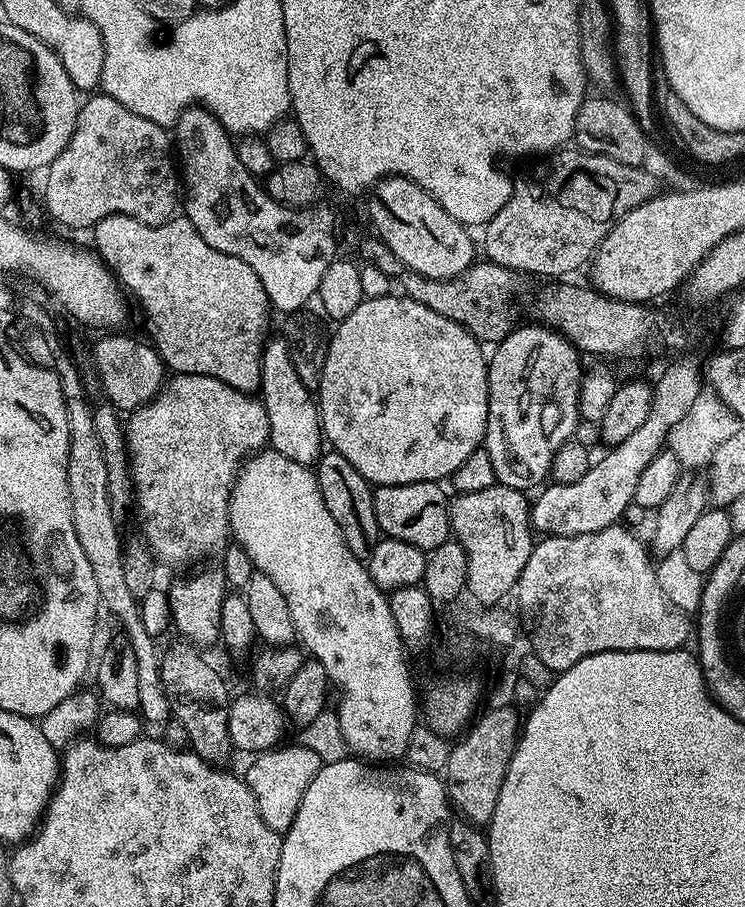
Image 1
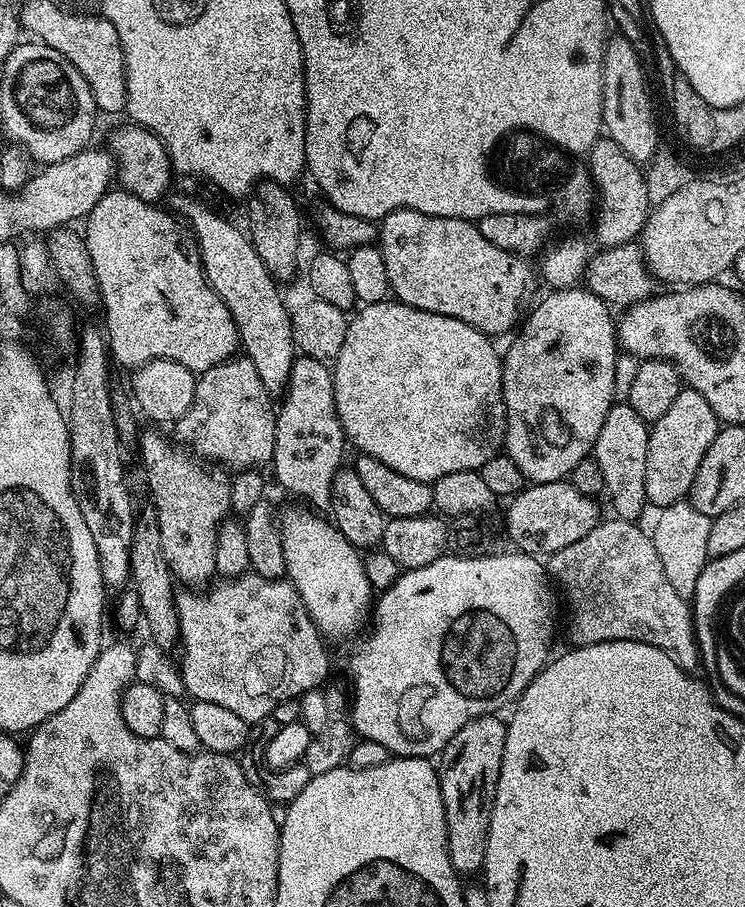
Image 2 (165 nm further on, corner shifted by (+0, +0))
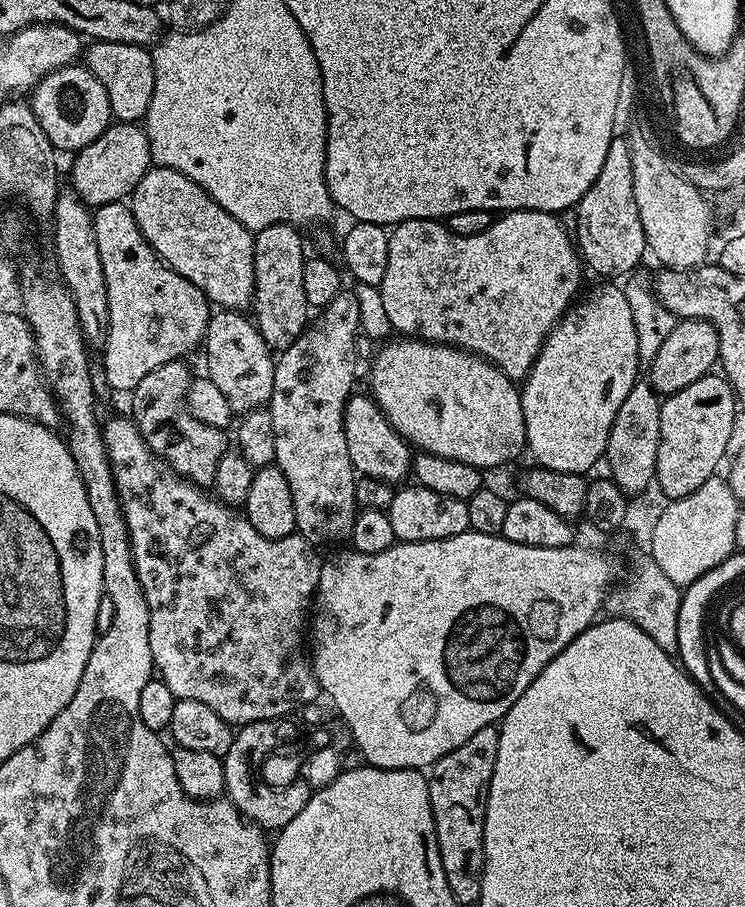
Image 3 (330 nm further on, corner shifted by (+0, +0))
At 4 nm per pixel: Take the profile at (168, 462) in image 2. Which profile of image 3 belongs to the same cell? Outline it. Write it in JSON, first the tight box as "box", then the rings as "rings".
{"box":[130,359,226,486],"rings":[[[183,359],[171,360],[158,366],[158,370],[150,370],[150,374],[146,374],[146,378],[142,378],[142,382],[138,382],[138,386],[130,393],[130,399],[132,399],[130,416],[136,421],[136,429],[148,443],[148,449],[158,458],[162,458],[167,467],[180,476],[187,476],[193,484],[208,486],[215,481],[218,462],[226,451],[225,433],[206,422],[198,422],[198,418],[192,412],[189,396],[192,391],[194,373],[184,363]]]}

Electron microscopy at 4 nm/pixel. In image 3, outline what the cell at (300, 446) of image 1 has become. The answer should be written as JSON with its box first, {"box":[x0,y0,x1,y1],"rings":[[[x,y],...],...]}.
{"box":[130,166,256,310],"rings":[[[153,166],[132,192],[130,207],[138,222],[138,230],[157,256],[178,274],[182,274],[182,278],[194,282],[194,286],[198,286],[198,290],[202,290],[213,305],[224,310],[244,310],[251,305],[256,289],[253,233],[244,228],[242,222],[226,214],[226,210],[222,210],[222,206],[218,206],[218,202],[214,202],[214,198],[210,198],[202,186],[190,182],[186,174],[178,174],[178,170]]]}

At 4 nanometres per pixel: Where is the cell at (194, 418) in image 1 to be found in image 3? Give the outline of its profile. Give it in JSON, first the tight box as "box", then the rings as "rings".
{"box":[202,310,276,414],"rings":[[[216,310],[211,313],[208,321],[208,333],[205,334],[202,341],[202,352],[208,355],[208,372],[206,372],[207,379],[214,382],[214,386],[218,386],[218,390],[222,390],[222,394],[226,394],[226,398],[230,402],[233,413],[245,414],[254,411],[256,408],[262,408],[267,405],[272,398],[272,391],[274,390],[274,370],[276,369],[276,361],[274,359],[273,349],[269,348],[267,342],[262,338],[260,329],[256,327],[251,319],[244,317],[245,313],[240,310]]]}

